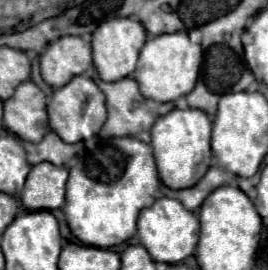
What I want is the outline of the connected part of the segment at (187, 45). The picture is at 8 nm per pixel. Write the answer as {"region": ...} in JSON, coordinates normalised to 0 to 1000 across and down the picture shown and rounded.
{"region":[[[690,111],[571,133],[541,156],[541,170],[519,200],[511,252],[489,281],[511,296],[519,333],[541,363],[563,363],[586,378],[653,378],[660,363],[675,363],[720,333],[735,281],[743,281],[750,215],[757,215],[750,170],[713,163]]]}

